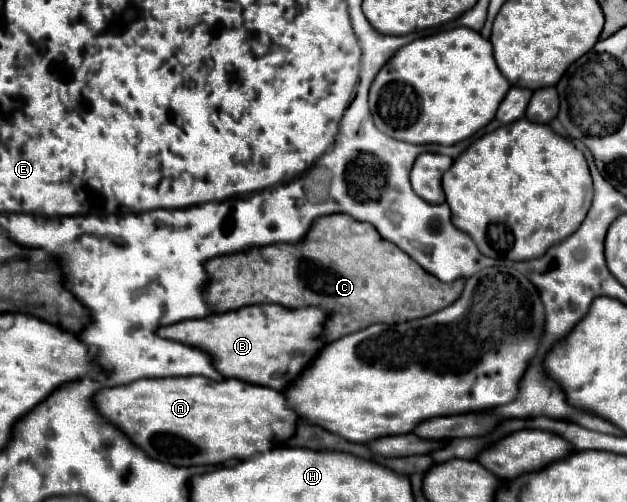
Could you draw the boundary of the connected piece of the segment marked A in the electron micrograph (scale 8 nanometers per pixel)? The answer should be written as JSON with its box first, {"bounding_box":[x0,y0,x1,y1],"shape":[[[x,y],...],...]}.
{"bounding_box":[95,377,297,465],"shape":[[[167,377],[167,379],[139,379],[135,383],[103,389],[95,395],[97,409],[105,419],[115,423],[135,445],[143,447],[147,455],[171,465],[221,465],[229,459],[245,461],[257,453],[269,451],[287,443],[297,431],[297,413],[287,403],[281,391],[253,385],[241,379],[211,381],[207,377]]]}

